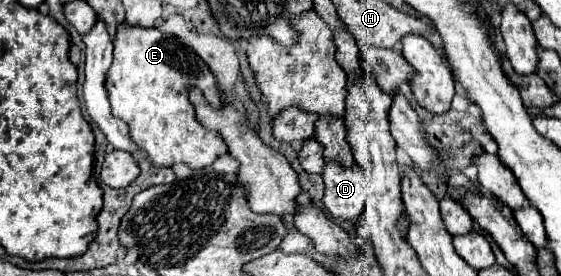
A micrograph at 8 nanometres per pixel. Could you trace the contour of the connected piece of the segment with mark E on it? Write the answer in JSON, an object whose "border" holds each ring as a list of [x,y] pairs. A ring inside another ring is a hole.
{"border":[[[123,24],[121,30],[117,30],[113,44],[115,58],[105,82],[111,110],[115,118],[121,118],[129,126],[131,140],[147,154],[149,162],[155,166],[183,162],[191,170],[203,170],[211,166],[215,158],[227,154],[227,145],[221,136],[199,124],[195,108],[189,102],[189,90],[197,88],[211,106],[221,106],[221,92],[215,76],[191,46],[157,28],[129,24]]]}

